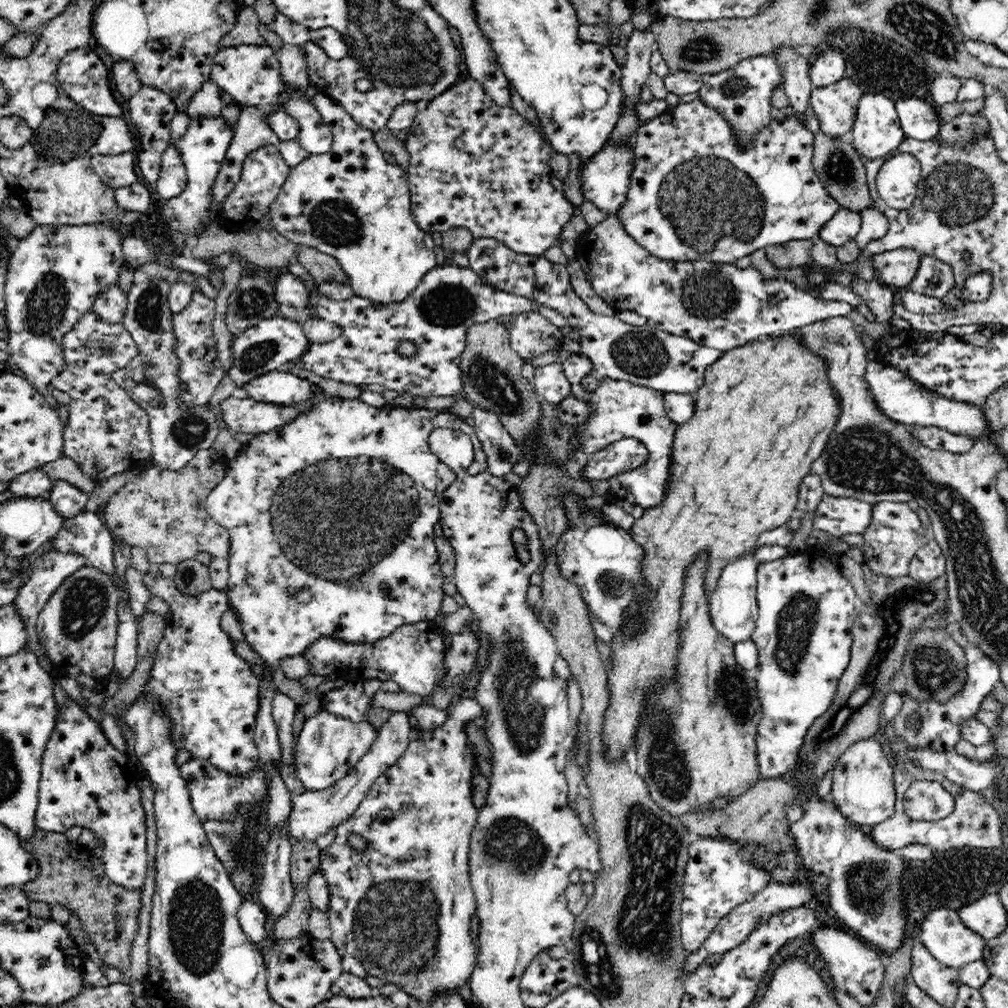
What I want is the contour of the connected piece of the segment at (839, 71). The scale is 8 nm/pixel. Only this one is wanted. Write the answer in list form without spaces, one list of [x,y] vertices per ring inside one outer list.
[[[823,45],[809,68],[809,75],[814,87],[834,84],[844,74],[844,56],[836,49]]]

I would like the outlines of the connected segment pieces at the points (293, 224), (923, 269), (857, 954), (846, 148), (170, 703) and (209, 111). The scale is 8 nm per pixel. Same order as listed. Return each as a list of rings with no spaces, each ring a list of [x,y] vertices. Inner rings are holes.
[[[322,92],[316,93],[311,100],[332,129],[332,146],[323,155],[309,154],[306,160],[291,168],[280,195],[269,206],[268,223],[296,245],[311,247],[336,258],[353,294],[368,299],[376,308],[390,307],[406,299],[419,286],[423,276],[439,266],[434,240],[412,217],[407,171],[397,163],[386,161],[384,151],[374,141],[375,131],[358,125],[340,103]]]
[[[921,257],[918,275],[910,284],[910,290],[941,299],[955,286],[952,267],[936,258]]]
[[[824,928],[824,930],[816,930],[814,932],[814,940],[816,946],[822,950],[824,960],[828,962],[828,970],[834,978],[836,988],[844,991],[856,999],[856,1002],[862,1006],[868,1006],[878,998],[882,980],[884,980],[884,964],[878,960],[876,952],[872,952],[870,948],[866,948],[858,938],[850,936],[850,933],[840,932],[834,928]]]
[[[820,131],[814,136],[812,162],[824,189],[833,196],[841,208],[848,208],[858,213],[866,208],[876,208],[868,187],[865,159],[858,154],[852,143],[844,143],[841,137],[828,136]]]
[[[158,571],[142,576],[151,595],[164,599],[170,605],[170,632],[168,638],[163,636],[158,645],[151,678],[144,690],[144,699],[158,703],[159,710],[166,715],[170,725],[170,741],[176,750],[184,748],[190,752],[192,760],[210,762],[212,766],[232,775],[252,774],[259,762],[255,730],[259,718],[260,694],[257,688],[260,680],[252,672],[252,665],[237,656],[234,640],[220,625],[220,618],[229,604],[226,591],[212,588],[206,592],[188,594],[177,589],[172,580]]]
[[[209,79],[200,86],[200,90],[190,98],[186,113],[190,118],[218,118],[225,106],[221,96],[222,89]]]

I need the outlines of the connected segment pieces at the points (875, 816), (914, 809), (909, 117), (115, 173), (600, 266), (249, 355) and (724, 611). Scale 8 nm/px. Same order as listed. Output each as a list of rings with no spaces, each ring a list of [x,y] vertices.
[[[876,737],[854,741],[837,760],[832,771],[832,801],[839,806],[852,823],[868,828],[892,818],[895,810],[896,790],[892,779],[893,768]]]
[[[915,781],[905,793],[904,812],[915,821],[946,819],[954,810],[954,798],[934,784]]]
[[[912,97],[895,102],[905,136],[921,141],[938,137],[942,124],[935,111],[936,107],[934,101],[924,97]]]
[[[128,150],[114,156],[98,154],[91,158],[90,165],[105,186],[116,190],[141,180],[137,160],[137,153]]]
[[[613,217],[590,228],[577,241],[575,259],[584,269],[589,286],[616,314],[624,310],[636,312],[661,331],[722,352],[759,338],[847,316],[853,309],[847,302],[816,298],[787,279],[764,279],[752,266],[742,269],[734,263],[713,263],[708,259],[669,263],[640,247],[623,223]]]
[[[280,316],[262,320],[259,324],[253,325],[242,331],[233,340],[232,352],[233,363],[229,375],[235,382],[237,393],[241,392],[244,384],[253,377],[262,376],[274,370],[283,370],[286,362],[297,361],[308,350],[310,342],[303,331],[303,326],[294,321],[282,319]]]
[[[754,552],[732,560],[719,576],[716,588],[708,595],[709,614],[713,625],[734,644],[750,639],[756,628],[757,609],[757,566]]]

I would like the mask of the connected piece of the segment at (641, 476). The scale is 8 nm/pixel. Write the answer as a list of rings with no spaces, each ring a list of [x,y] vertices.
[[[580,351],[572,353],[560,363],[570,383],[571,394],[582,397],[586,401],[592,401],[593,413],[590,420],[582,426],[584,452],[594,455],[601,452],[602,448],[606,448],[608,444],[623,438],[635,438],[646,445],[649,456],[642,466],[621,472],[608,479],[610,491],[618,496],[615,504],[635,519],[640,518],[646,510],[652,510],[663,502],[672,480],[673,440],[678,424],[667,416],[663,403],[665,393],[636,385],[628,380],[608,377],[602,378],[596,390],[586,391],[581,385],[582,378],[593,370],[592,361],[588,359],[588,356]]]

